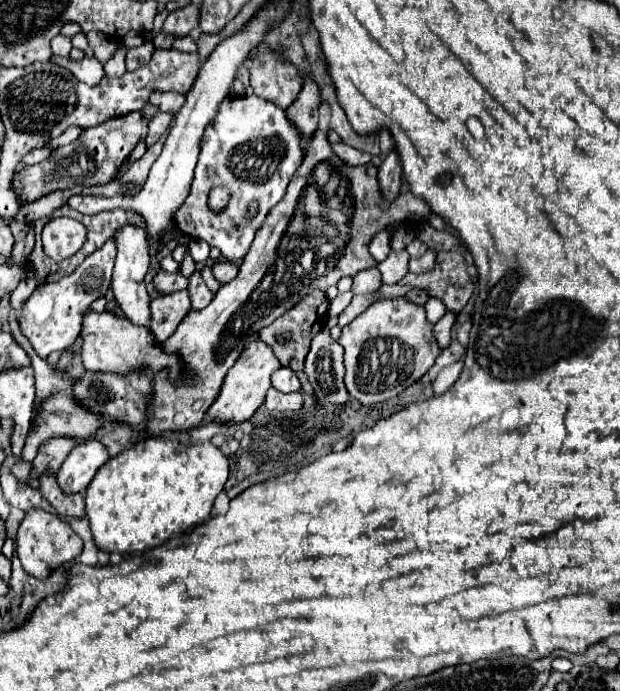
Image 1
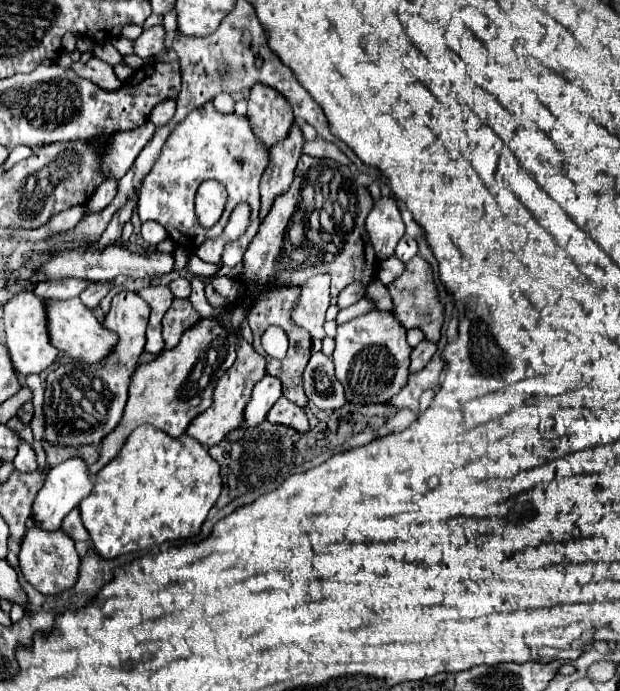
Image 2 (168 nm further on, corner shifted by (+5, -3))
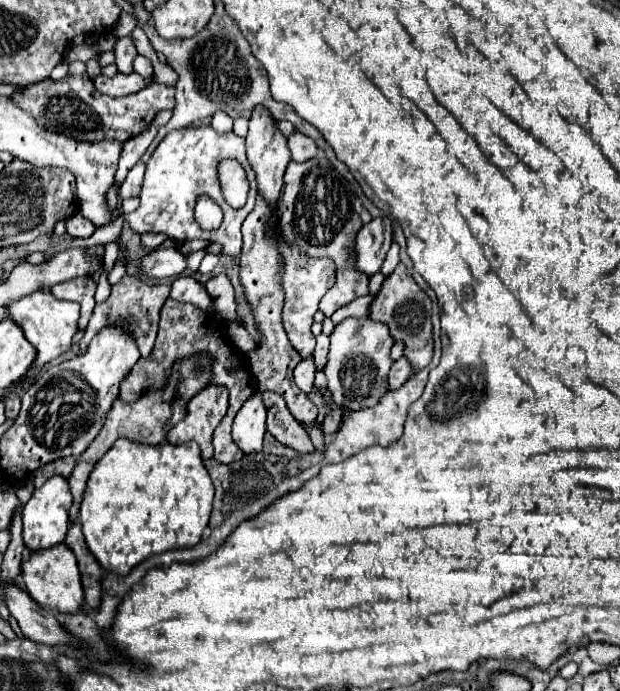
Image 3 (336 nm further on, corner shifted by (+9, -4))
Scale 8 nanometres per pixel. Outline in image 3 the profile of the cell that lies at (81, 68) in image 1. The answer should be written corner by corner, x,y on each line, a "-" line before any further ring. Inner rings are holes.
130,73
130,75
116,75
116,77
106,77
106,75
98,75
92,79
94,87
100,93
106,93
110,97
122,97
122,95
130,95
134,91
140,91
142,87
146,87
146,83
150,83
152,79
142,79
138,73

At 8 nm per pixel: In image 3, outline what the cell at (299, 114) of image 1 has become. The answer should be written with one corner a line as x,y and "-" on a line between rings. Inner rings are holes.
258,193
256,197
256,205
252,209
252,213
246,217
244,225
242,225
242,237
244,237
244,247
242,247
242,255
240,255
240,283
244,287
244,295
246,301
252,309
258,333
262,337
262,341
258,343
256,349
248,351
248,363
250,363
250,371
252,377
258,385
260,391
274,391
280,393
290,409
290,413
302,421
302,423
312,423
316,421
318,409
314,407
314,403
308,399
306,393
302,393
298,389
298,385
294,383
294,367
300,363
300,353
292,347
292,343
286,337
286,331
282,327
282,303
284,303
284,289
282,289
282,255
278,253
278,239
276,233
270,229
270,219
276,215
276,209

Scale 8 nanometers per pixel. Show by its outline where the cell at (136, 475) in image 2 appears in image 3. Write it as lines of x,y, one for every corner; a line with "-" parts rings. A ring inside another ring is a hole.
120,437
90,473
78,519
82,523
86,545
94,553
98,563
106,571
128,575
130,569
138,565
138,561
144,561
154,553
194,547
200,541
204,527
208,525
212,499
214,499
214,485
208,469
202,463
200,449
196,443
144,445
144,443
134,443
128,437

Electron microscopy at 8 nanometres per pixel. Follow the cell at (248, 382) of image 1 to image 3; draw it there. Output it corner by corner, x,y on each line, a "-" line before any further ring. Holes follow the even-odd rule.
208,385
190,403
188,415
168,433
168,443
182,445
186,441
196,441
202,459
212,457
212,433
224,419
228,409
228,389
224,385

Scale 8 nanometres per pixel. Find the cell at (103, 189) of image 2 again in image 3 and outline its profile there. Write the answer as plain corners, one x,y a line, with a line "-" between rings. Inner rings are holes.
76,213
72,215
68,221
66,221
66,229
70,235
74,237
90,237
96,229
94,229
94,223
86,217
82,217
82,213

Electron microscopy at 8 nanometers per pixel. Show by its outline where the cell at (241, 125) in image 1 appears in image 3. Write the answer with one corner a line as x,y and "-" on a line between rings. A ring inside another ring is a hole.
200,125
200,127
182,127
176,131
170,131
156,151
152,153
150,161
146,163
146,173
144,173
144,183
140,191
140,207
126,215
126,221
136,233
148,233
148,231
160,231
166,233
170,239
184,243
190,239
208,239
210,243
220,243
222,253
230,257
238,257
242,249
242,235
240,227
248,213
254,207
256,199
256,175
246,159
246,147
244,147
244,137
236,135
234,131
228,133
218,133
210,125
-
222,159
236,159
248,173
250,181
250,193
248,201
242,209
234,209
224,201
222,187
218,181
218,165
-
200,195
212,197
224,211
224,221
220,229
216,231
204,231
198,227
194,221
194,205

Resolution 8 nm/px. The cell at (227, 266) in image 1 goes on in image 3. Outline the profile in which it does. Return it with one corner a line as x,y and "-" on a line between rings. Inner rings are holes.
224,273
214,275
208,283
206,289
214,301
216,311
224,317
224,319
234,319
237,323
242,324
241,319
236,314
236,303
234,303
234,289
230,279

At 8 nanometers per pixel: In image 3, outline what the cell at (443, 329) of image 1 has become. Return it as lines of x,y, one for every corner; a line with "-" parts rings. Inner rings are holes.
400,357
400,359
392,365
392,369
390,369
390,379
388,379
390,389
402,387
402,385
408,381
410,375
412,375
412,365
410,365
410,361
408,361
406,357

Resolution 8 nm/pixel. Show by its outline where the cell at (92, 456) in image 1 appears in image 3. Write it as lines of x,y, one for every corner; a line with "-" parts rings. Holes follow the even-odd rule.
52,475
42,487
38,487
32,495
32,499
22,509
22,521
24,521
24,543
28,549
46,549
56,543
62,543
68,531
68,511
72,507
72,493
68,479
62,475

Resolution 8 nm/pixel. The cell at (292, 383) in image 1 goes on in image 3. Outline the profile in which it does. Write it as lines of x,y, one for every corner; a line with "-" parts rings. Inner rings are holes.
256,391
238,411
232,425
232,435
244,453
260,451
266,433
266,407
262,403
262,391

